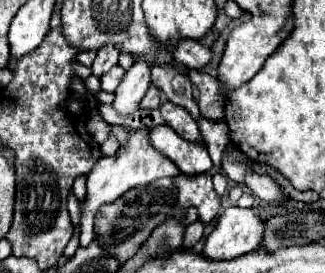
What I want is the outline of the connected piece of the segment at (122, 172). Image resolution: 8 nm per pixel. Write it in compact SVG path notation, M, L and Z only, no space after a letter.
M145 130L133 132L127 146L119 148L115 156L97 160L91 174L87 176L87 196L81 200L80 246L87 247L93 241L95 237L95 212L99 212L101 206L115 202L119 196L123 196L123 192L129 192L131 188L147 186L149 182L153 182L157 178L163 178L163 176L173 176L175 178L179 174L181 174L179 168L175 168L175 164L171 160L167 160L155 148L151 148L151 144L147 142L147 132Z

